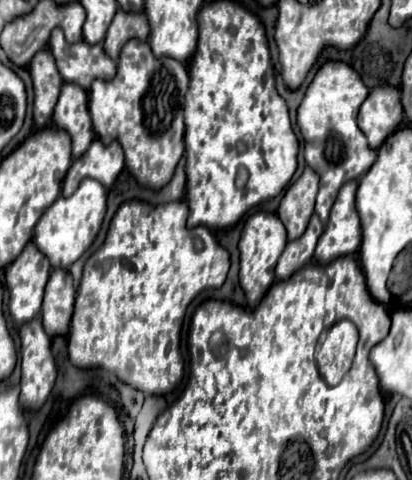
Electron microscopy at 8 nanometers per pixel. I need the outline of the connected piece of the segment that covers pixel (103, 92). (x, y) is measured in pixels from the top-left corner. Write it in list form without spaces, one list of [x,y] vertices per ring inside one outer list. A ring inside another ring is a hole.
[[[129,40],[119,56],[117,74],[111,80],[95,80],[89,90],[89,112],[93,130],[103,144],[119,140],[125,152],[125,166],[139,184],[149,188],[165,186],[183,156],[183,100],[189,76],[179,60],[157,58],[143,40]]]

